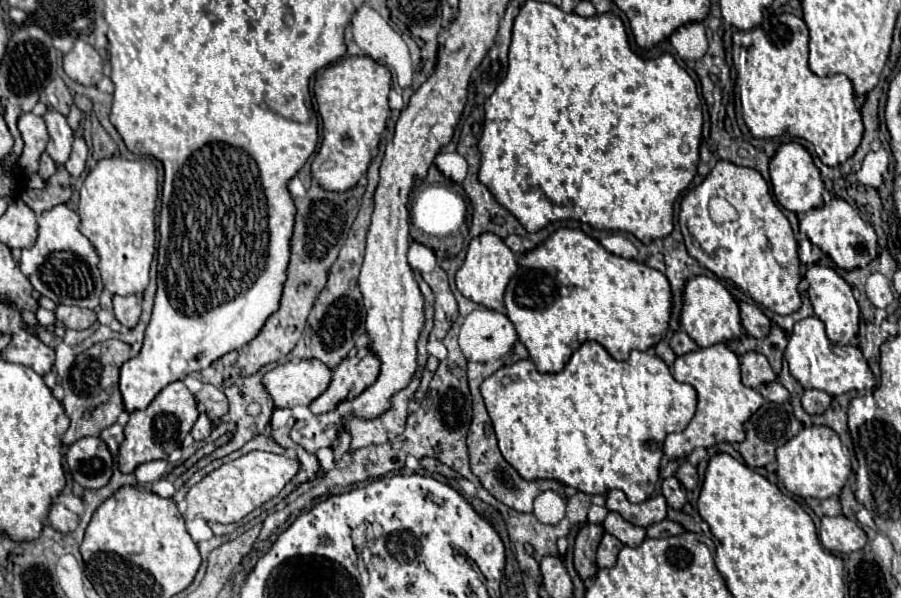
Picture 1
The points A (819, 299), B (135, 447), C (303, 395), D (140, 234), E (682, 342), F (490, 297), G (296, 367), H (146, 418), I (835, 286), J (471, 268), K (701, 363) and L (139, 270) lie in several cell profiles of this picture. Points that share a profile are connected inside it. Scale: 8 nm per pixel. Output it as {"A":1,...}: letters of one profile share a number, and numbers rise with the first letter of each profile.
{"A":1,"B":2,"C":3,"D":4,"E":5,"F":6,"G":3,"H":2,"I":1,"J":6,"K":7,"L":4}

